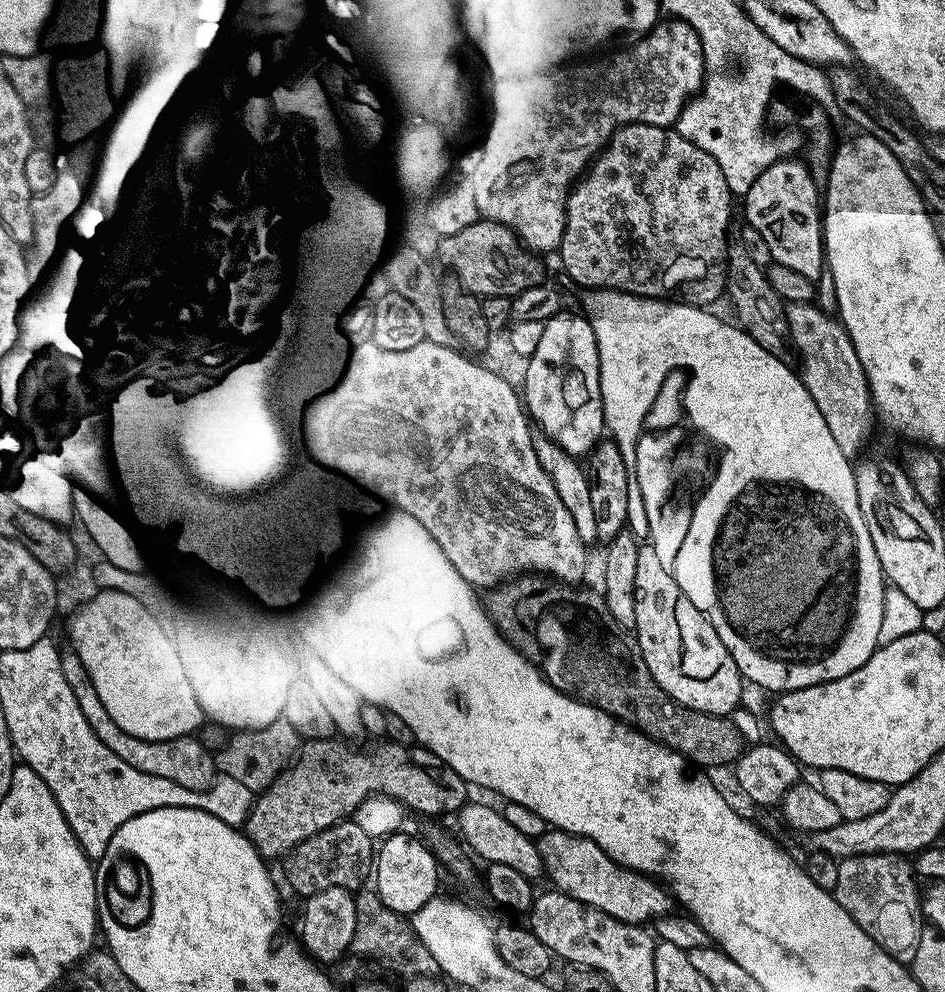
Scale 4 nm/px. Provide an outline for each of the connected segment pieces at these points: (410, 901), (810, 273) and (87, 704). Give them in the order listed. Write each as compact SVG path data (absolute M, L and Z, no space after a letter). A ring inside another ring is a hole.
M399 830L383 837L380 845L384 845L381 848L379 845L374 856L374 891L391 912L411 914L437 896L441 867L432 848L428 849L418 837L407 836L405 832Z
M785 158L771 164L758 182L742 198L747 223L766 238L775 263L798 270L813 282L826 270L824 225L822 223L822 188L816 185L813 169L803 159Z
M71 650L61 651L58 659L60 669L70 686L74 690L74 698L78 698L78 706L90 724L90 730L94 730L96 737L126 766L134 766L134 770L142 770L142 774L154 774L154 778L166 778L169 782L178 782L178 786L186 786L186 790L202 792L211 785L214 777L217 775L217 768L214 763L213 753L208 753L202 745L192 736L183 736L173 740L143 740L134 738L126 734L116 725L116 723L106 714L102 702L97 698L94 686L89 682L86 670L82 666L76 653Z

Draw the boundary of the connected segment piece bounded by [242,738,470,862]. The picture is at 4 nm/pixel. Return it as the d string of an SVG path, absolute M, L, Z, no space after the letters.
M335 739L309 740L296 752L294 759L273 780L267 789L255 797L242 828L256 852L265 861L279 861L295 850L306 838L347 820L361 803L373 794L397 800L405 809L424 816L448 816L459 813L469 803L470 786L454 770L450 770L432 752L419 746L404 749L400 744L377 743L373 752L359 752L358 747Z

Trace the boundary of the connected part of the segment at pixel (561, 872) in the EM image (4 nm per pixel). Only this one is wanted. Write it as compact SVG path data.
M547 830L536 840L536 849L544 863L543 875L552 879L551 887L555 891L566 893L570 898L574 898L586 906L594 906L594 910L602 910L627 924L641 926L647 925L647 920L655 921L673 911L674 900L667 888L653 880L651 876L643 876L640 872L635 872L614 862L614 858L606 855L590 838L575 836L559 830Z

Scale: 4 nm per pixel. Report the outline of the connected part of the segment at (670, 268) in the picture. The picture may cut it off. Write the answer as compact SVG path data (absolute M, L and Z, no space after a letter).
M627 124L625 128L619 128L612 135L606 151L599 157L598 163L591 169L591 172L587 179L575 189L574 195L571 197L568 205L568 223L558 249L560 260L564 263L564 268L574 283L581 284L584 290L629 292L635 296L671 298L676 302L697 306L712 306L719 296L725 295L728 283L728 245L730 243L728 223L732 220L734 197L732 191L726 186L726 178L722 178L722 166L718 166L718 162L714 162L714 158L710 154L706 154L706 150L702 150L698 146L694 146L694 142L682 138L682 134L672 126Z

